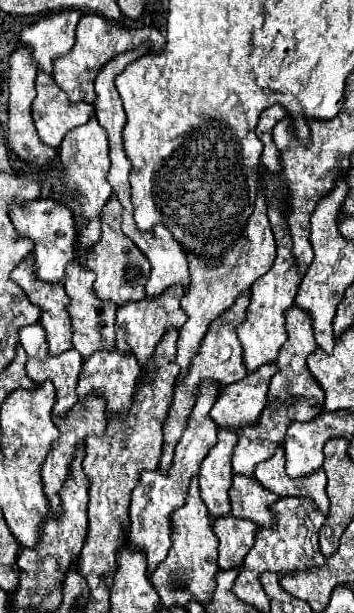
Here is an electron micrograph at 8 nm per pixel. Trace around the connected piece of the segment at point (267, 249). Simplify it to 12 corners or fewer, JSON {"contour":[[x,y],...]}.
{"contour":[[259,187],[243,237],[221,265],[189,257],[181,375],[209,329],[275,261]]}

